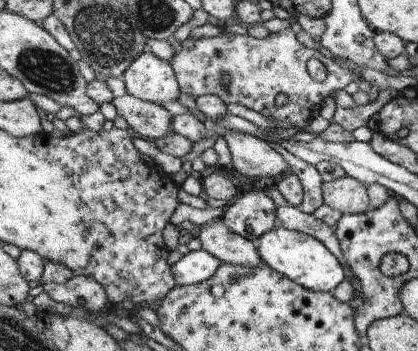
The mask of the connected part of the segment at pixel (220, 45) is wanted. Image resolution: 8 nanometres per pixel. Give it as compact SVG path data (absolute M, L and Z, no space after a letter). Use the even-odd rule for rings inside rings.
M279 26L270 33L270 36L266 39L257 39L252 36L230 34L224 32L217 37L189 37L184 41L175 40L174 37L168 39L171 46L174 48L174 57L168 62L174 70L179 88L182 93L188 93L194 99L205 95L217 95L223 102L240 103L248 107L248 109L254 109L268 117L269 119L288 119L292 123L294 128L278 128L272 129L275 133L284 138L285 140L293 139L294 134L298 131L305 131L304 128L309 127L309 120L314 119L318 115L320 110L320 104L330 95L335 93L336 90L344 90L346 85L350 85L352 81L360 81L362 79L361 74L357 70L348 70L340 66L334 58L328 58L322 55L318 50L310 49L306 45L300 43L296 38L296 34L291 28L281 29ZM315 57L319 59L326 67L326 79L325 81L318 82L314 80L306 69L306 63L308 59ZM222 77L228 77L228 83L222 81ZM276 95L286 95L288 101L283 105L276 105Z

